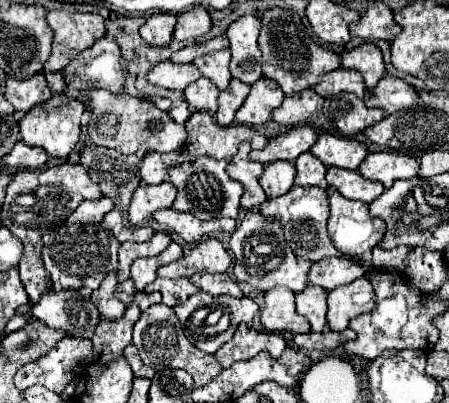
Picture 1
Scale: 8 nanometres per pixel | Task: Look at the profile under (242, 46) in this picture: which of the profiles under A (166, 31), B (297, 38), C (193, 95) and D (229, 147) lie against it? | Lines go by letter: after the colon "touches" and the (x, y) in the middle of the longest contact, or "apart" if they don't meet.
A: apart
B: touches (259, 47)
C: apart
D: apart

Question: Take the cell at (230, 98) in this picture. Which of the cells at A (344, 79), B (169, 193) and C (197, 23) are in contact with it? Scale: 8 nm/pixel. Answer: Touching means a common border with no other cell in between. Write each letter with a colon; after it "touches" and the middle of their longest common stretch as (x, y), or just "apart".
A: apart
B: apart
C: apart

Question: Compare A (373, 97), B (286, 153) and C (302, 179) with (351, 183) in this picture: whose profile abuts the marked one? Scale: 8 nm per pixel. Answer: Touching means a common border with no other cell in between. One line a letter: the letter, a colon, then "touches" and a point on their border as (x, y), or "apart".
A: apart
B: apart
C: touches (326, 180)

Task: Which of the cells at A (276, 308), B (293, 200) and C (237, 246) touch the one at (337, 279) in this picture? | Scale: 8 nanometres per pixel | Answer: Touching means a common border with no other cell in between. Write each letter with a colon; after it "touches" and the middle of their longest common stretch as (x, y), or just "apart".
A: apart
B: touches (327, 257)
C: touches (308, 273)

